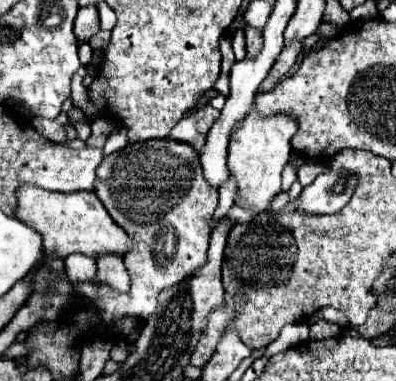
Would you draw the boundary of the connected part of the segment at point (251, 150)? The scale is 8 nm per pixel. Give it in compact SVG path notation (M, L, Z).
M255 107L249 109L241 127L229 137L229 171L239 185L235 203L257 211L269 207L269 201L281 191L281 171L289 161L291 137L297 133L297 127L299 123L291 115L261 115Z

